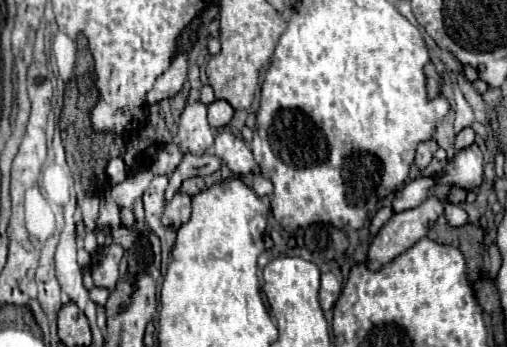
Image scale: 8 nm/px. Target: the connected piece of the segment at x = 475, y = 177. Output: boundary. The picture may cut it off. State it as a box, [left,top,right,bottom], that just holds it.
[440,144,482,190]

